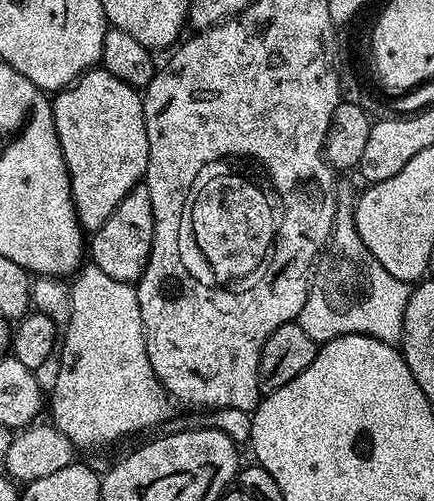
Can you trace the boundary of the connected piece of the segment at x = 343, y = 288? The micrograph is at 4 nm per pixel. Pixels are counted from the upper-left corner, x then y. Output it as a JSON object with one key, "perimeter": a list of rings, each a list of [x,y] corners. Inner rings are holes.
{"perimeter":[[[343,188],[337,190],[333,234],[327,243],[327,253],[320,259],[321,274],[312,275],[309,299],[303,304],[299,321],[303,332],[318,344],[335,340],[340,334],[366,334],[380,342],[397,344],[403,332],[403,312],[411,286],[403,280],[395,280],[395,276],[371,256],[355,228],[354,205],[355,194]]]}

